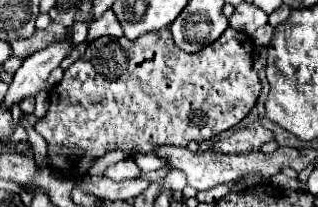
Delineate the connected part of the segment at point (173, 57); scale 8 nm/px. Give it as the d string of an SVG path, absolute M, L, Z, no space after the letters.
M228 27L222 37L210 45L206 45L202 51L198 53L184 53L182 49L178 49L170 37L170 31L168 29L160 29L156 33L146 33L134 41L126 39L126 37L120 37L120 41L114 41L112 37L98 37L96 41L90 41L88 47L86 47L86 53L74 61L66 71L64 71L64 79L52 87L50 91L50 109L46 113L44 119L40 119L34 129L48 141L48 165L52 169L58 169L60 173L66 173L66 177L72 177L72 179L80 179L82 175L86 175L90 165L96 161L96 157L100 157L102 153L106 151L114 151L114 149L122 149L128 153L128 157L132 157L134 153L150 153L154 145L178 145L178 147L186 147L190 141L206 141L230 127L234 127L236 123L240 123L248 111L254 107L258 95L260 95L260 79L252 67L252 61L254 61L254 43L252 39L244 33L244 31L238 31L238 29L232 29Z

